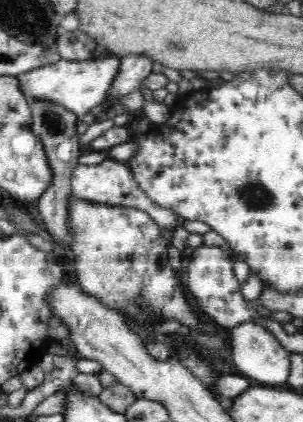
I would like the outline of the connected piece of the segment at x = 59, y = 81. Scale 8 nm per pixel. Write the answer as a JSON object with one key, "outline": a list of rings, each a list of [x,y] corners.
{"outline":[[[107,52],[104,57],[90,60],[66,60],[60,59],[56,64],[34,68],[18,76],[21,82],[22,93],[29,101],[34,99],[44,99],[44,101],[54,101],[66,109],[82,116],[90,112],[94,106],[107,105],[108,92],[112,89],[112,84],[120,68],[121,57],[116,53]]]}

